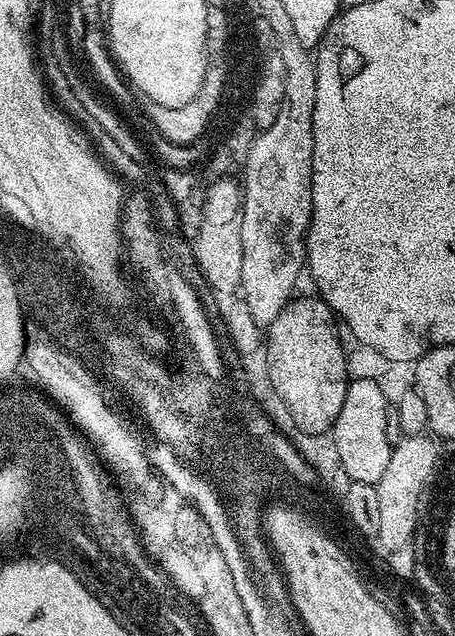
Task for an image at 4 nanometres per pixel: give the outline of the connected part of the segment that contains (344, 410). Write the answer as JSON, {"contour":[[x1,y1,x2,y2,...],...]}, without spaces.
{"contour":[[354,377,343,386,338,396,333,435,341,467,352,483,377,484,380,473,387,467,387,420,388,404,372,380]]}

